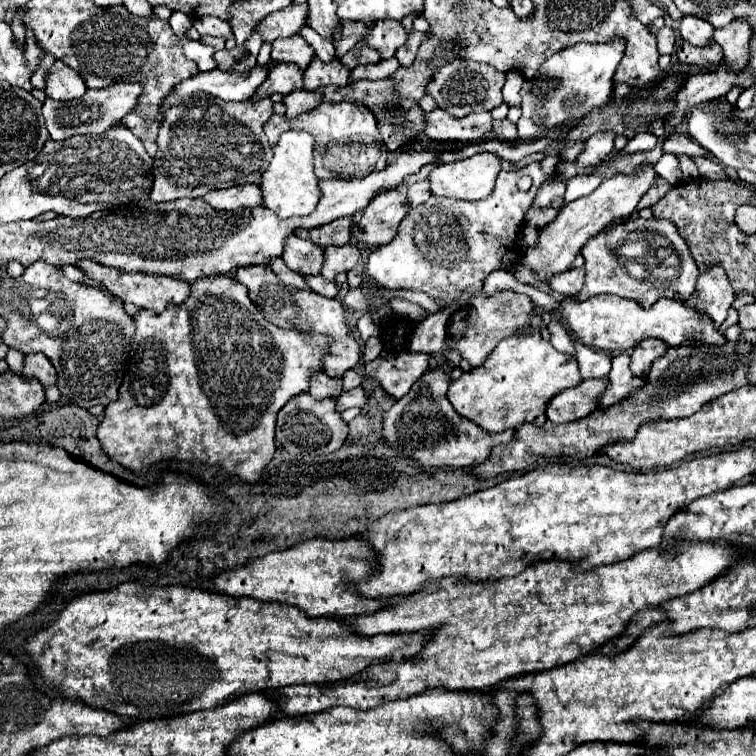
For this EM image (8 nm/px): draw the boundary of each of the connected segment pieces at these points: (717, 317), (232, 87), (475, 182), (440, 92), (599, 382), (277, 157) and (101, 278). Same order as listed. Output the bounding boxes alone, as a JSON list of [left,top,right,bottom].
[[686,264,734,328],[162,60,278,114],[428,152,502,200],[426,60,506,118],[546,376,608,424],[260,130,320,220],[76,260,190,314]]

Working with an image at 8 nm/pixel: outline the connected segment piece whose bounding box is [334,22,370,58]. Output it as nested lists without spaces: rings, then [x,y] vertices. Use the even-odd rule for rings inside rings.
[[[342,22],[340,32],[334,40],[336,46],[336,56],[344,56],[358,40],[362,40],[362,36],[366,36],[366,32],[370,32],[370,28],[366,28],[366,24],[358,24],[358,22]]]

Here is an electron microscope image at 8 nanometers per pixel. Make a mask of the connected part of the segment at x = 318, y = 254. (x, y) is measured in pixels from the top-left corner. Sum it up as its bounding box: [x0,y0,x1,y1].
[282,236,324,276]

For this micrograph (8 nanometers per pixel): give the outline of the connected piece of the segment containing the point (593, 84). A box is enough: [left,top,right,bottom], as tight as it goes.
[518,40,626,140]

